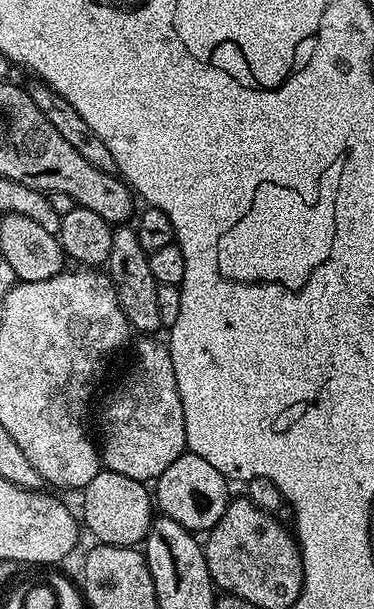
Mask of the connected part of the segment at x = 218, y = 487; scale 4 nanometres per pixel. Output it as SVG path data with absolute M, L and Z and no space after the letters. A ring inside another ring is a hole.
M185 453L174 461L174 465L166 468L166 473L162 473L154 481L154 503L160 515L170 517L178 521L185 529L193 533L207 533L226 513L230 502L228 495L229 480L224 478L214 465L202 461L202 457Z

